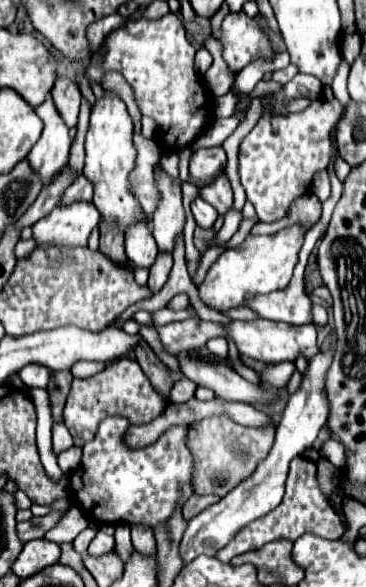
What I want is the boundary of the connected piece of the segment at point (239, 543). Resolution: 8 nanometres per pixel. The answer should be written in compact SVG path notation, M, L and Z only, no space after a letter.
M297 456L297 458L293 458L293 462L289 466L287 488L285 488L285 496L283 496L281 504L275 510L271 510L269 514L253 520L253 524L245 526L245 530L239 530L233 536L233 540L215 554L215 558L221 562L229 562L233 556L245 554L249 550L257 550L257 548L265 546L267 542L275 542L275 540L295 542L301 534L307 534L307 532L317 534L321 538L341 538L343 526L341 526L341 520L335 514L335 510L331 508L329 500L325 498L323 490L319 488L317 464L309 458Z

